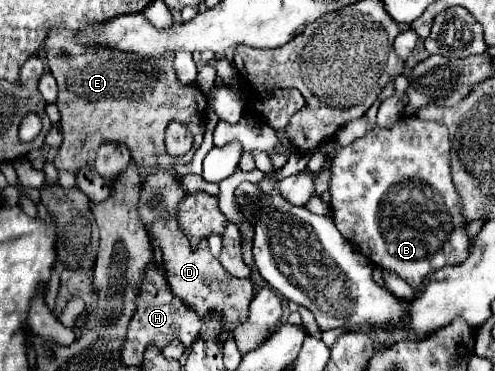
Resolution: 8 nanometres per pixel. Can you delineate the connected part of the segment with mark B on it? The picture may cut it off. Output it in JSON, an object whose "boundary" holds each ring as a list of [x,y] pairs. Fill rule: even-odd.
{"boundary":[[[405,117],[393,129],[375,125],[367,135],[355,139],[351,145],[341,147],[331,159],[331,205],[333,221],[339,233],[355,245],[375,265],[397,273],[413,289],[423,285],[429,273],[447,265],[461,265],[473,247],[473,237],[467,235],[461,197],[451,181],[451,145],[445,125]]]}

